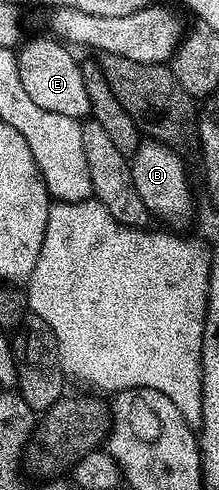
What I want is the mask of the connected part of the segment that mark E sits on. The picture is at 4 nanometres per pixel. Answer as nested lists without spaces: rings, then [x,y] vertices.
[[[51,36],[28,40],[18,49],[16,66],[19,67],[19,82],[35,106],[48,113],[66,115],[76,120],[90,113],[87,90],[83,83],[80,63],[62,41]]]

